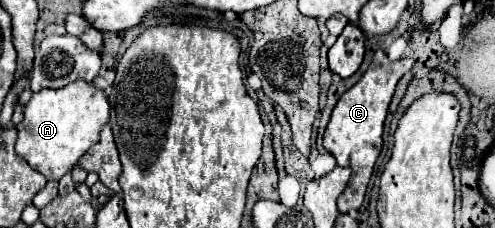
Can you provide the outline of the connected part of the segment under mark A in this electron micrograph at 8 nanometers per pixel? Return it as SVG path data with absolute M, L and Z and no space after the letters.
M72 81L62 89L42 89L34 93L24 113L26 117L18 127L16 153L46 179L58 181L70 173L88 147L100 139L100 131L110 117L110 105L102 89L86 81Z

